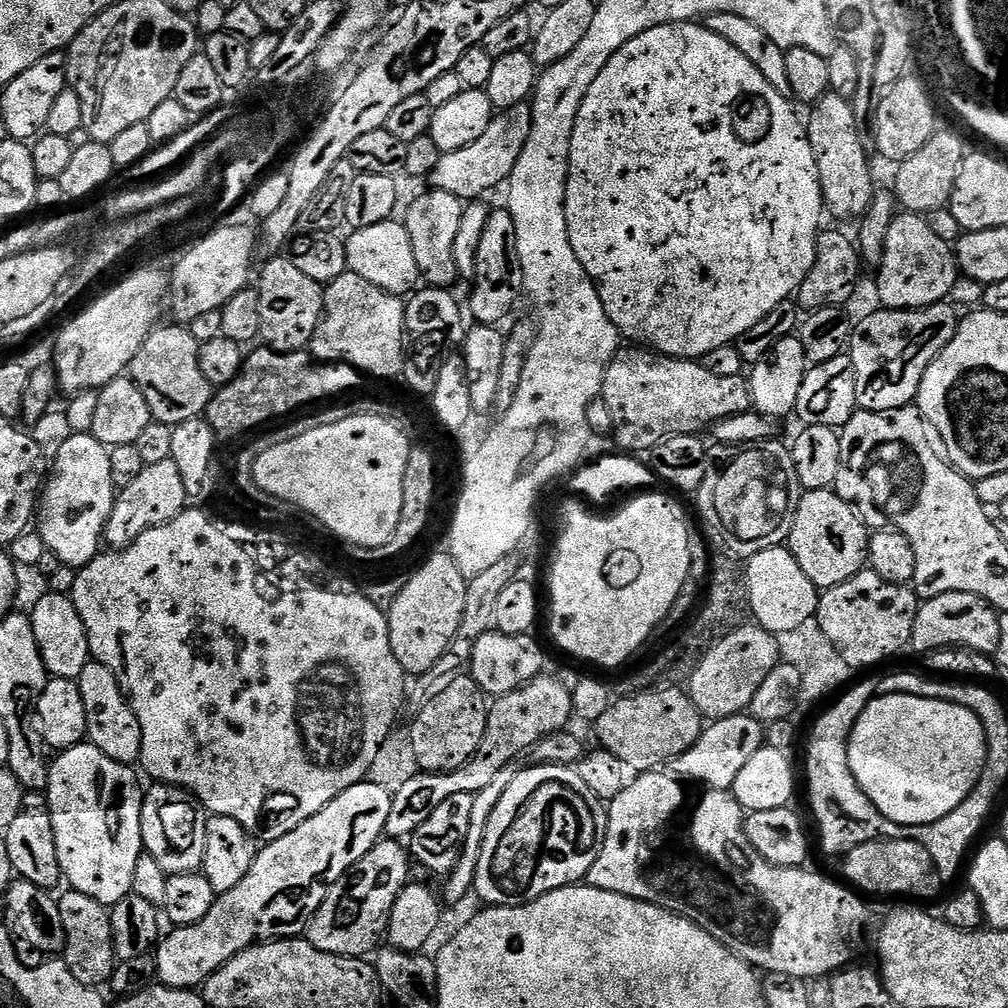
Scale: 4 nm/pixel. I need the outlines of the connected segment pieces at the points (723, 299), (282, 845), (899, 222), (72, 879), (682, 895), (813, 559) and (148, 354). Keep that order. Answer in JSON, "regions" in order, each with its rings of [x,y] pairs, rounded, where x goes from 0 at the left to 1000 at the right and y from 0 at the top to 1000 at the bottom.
{"regions":[[[[694,22],[655,24],[652,28],[646,28],[633,34],[625,42],[621,42],[621,46],[617,46],[617,50],[613,50],[613,54],[609,54],[609,58],[605,58],[605,62],[601,62],[597,73],[593,73],[593,77],[589,77],[589,85],[585,85],[585,89],[573,109],[573,117],[569,121],[569,133],[565,137],[563,180],[562,181],[562,200],[560,201],[562,224],[565,232],[565,244],[569,244],[569,252],[573,252],[573,260],[577,260],[581,272],[591,283],[605,319],[609,319],[609,323],[615,328],[615,332],[620,338],[630,339],[657,353],[672,353],[674,357],[694,357],[700,351],[704,351],[704,347],[712,347],[712,343],[729,341],[736,331],[740,331],[740,327],[746,326],[751,319],[756,319],[756,315],[760,315],[760,312],[764,312],[764,308],[783,301],[793,291],[794,281],[800,276],[800,272],[804,272],[804,268],[808,264],[810,235],[815,229],[813,217],[819,214],[819,203],[812,177],[808,149],[802,140],[799,124],[790,116],[785,102],[787,103],[787,100],[783,96],[768,89],[768,85],[764,85],[764,81],[760,81],[760,77],[756,77],[752,65],[748,65],[748,62],[744,62],[744,58],[740,58],[740,54],[736,54],[736,50],[728,50],[728,46],[724,46],[724,42],[720,42],[720,38],[714,38],[712,34],[708,34]]],[[[364,776],[352,778],[347,780],[347,784],[335,788],[335,792],[331,792],[331,796],[323,799],[318,806],[304,812],[304,815],[294,817],[290,822],[287,820],[280,831],[267,832],[266,838],[263,841],[261,838],[255,844],[248,867],[244,867],[244,871],[240,871],[232,883],[217,886],[208,905],[198,915],[172,920],[169,924],[171,926],[168,929],[166,926],[156,936],[153,941],[156,973],[164,980],[194,982],[220,957],[228,954],[228,950],[249,940],[251,937],[297,930],[305,922],[308,911],[312,911],[319,895],[330,888],[331,882],[348,866],[354,855],[377,836],[387,812],[389,791],[390,787],[379,784],[379,780]]],[[[897,210],[890,213],[882,225],[878,236],[878,251],[871,265],[873,275],[869,278],[869,290],[878,307],[904,308],[907,306],[922,306],[924,302],[939,299],[943,295],[950,277],[950,263],[945,243],[938,241],[920,220],[916,213],[907,210]]],[[[89,736],[63,743],[57,750],[60,751],[51,755],[48,764],[46,789],[54,819],[54,835],[58,839],[60,868],[70,884],[85,887],[85,891],[93,891],[93,895],[104,899],[121,895],[121,891],[131,888],[133,859],[137,859],[137,851],[143,846],[141,796],[144,783],[139,782],[140,771],[134,761],[113,756],[113,752],[101,748],[101,744]]],[[[648,764],[634,767],[629,780],[617,784],[617,788],[613,788],[613,792],[609,792],[602,799],[601,835],[597,839],[597,847],[593,847],[593,855],[589,855],[589,859],[585,859],[581,870],[582,880],[617,887],[621,891],[636,893],[673,907],[677,911],[688,915],[696,923],[700,923],[700,927],[704,927],[712,935],[716,935],[716,938],[720,938],[720,942],[724,942],[732,950],[736,950],[758,966],[787,968],[790,972],[806,974],[809,968],[821,970],[842,959],[844,952],[841,951],[845,948],[845,932],[857,925],[857,897],[852,893],[853,889],[844,880],[836,881],[835,878],[828,877],[827,874],[820,873],[819,870],[813,869],[810,865],[801,865],[803,863],[801,860],[781,861],[760,855],[760,851],[756,851],[756,847],[752,847],[752,843],[748,843],[744,831],[740,829],[738,822],[740,807],[734,797],[726,791],[725,785],[717,782],[702,782],[694,785],[698,787],[690,786],[688,790],[683,790],[682,784],[678,782],[680,779],[670,769],[660,766],[659,764]]],[[[812,484],[799,487],[793,493],[780,543],[788,550],[792,562],[796,562],[796,569],[800,569],[811,584],[816,585],[831,581],[854,567],[861,555],[862,531],[852,507],[839,499],[836,491],[828,492],[821,484]]],[[[156,323],[141,339],[137,351],[131,357],[129,375],[141,387],[141,395],[145,395],[145,403],[149,403],[152,418],[174,423],[201,414],[206,408],[206,400],[210,398],[212,386],[204,379],[204,371],[200,371],[200,363],[196,363],[198,341],[192,335],[189,324]]]]}

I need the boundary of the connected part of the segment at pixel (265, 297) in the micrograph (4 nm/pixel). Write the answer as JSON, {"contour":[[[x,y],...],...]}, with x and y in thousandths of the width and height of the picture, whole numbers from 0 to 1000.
{"contour":[[[274,252],[258,270],[256,289],[260,300],[260,323],[257,336],[273,349],[301,349],[309,342],[321,313],[322,283],[300,272],[296,264],[282,252]]]}

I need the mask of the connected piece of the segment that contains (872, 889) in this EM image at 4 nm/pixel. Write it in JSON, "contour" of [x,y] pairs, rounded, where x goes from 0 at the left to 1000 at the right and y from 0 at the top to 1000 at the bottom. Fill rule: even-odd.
{"contour":[[[868,833],[856,836],[841,845],[837,853],[837,865],[843,873],[841,875],[852,884],[881,889],[925,891],[933,883],[931,867],[927,861],[929,854],[916,837],[906,833]]]}

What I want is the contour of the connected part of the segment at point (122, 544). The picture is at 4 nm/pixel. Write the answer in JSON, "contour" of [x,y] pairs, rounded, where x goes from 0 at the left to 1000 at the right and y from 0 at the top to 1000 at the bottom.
{"contour":[[[170,455],[152,461],[144,460],[141,471],[134,478],[116,487],[107,520],[103,523],[102,539],[111,546],[128,544],[141,530],[145,530],[145,526],[177,514],[177,510],[181,510],[188,500],[181,470]]]}

